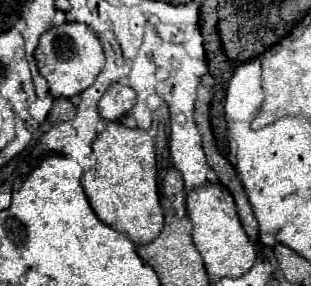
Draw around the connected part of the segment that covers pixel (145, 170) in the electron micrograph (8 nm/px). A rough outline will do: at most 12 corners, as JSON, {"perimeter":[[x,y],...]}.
{"perimeter":[[108,123],[82,187],[136,245],[164,225],[154,138]]}

